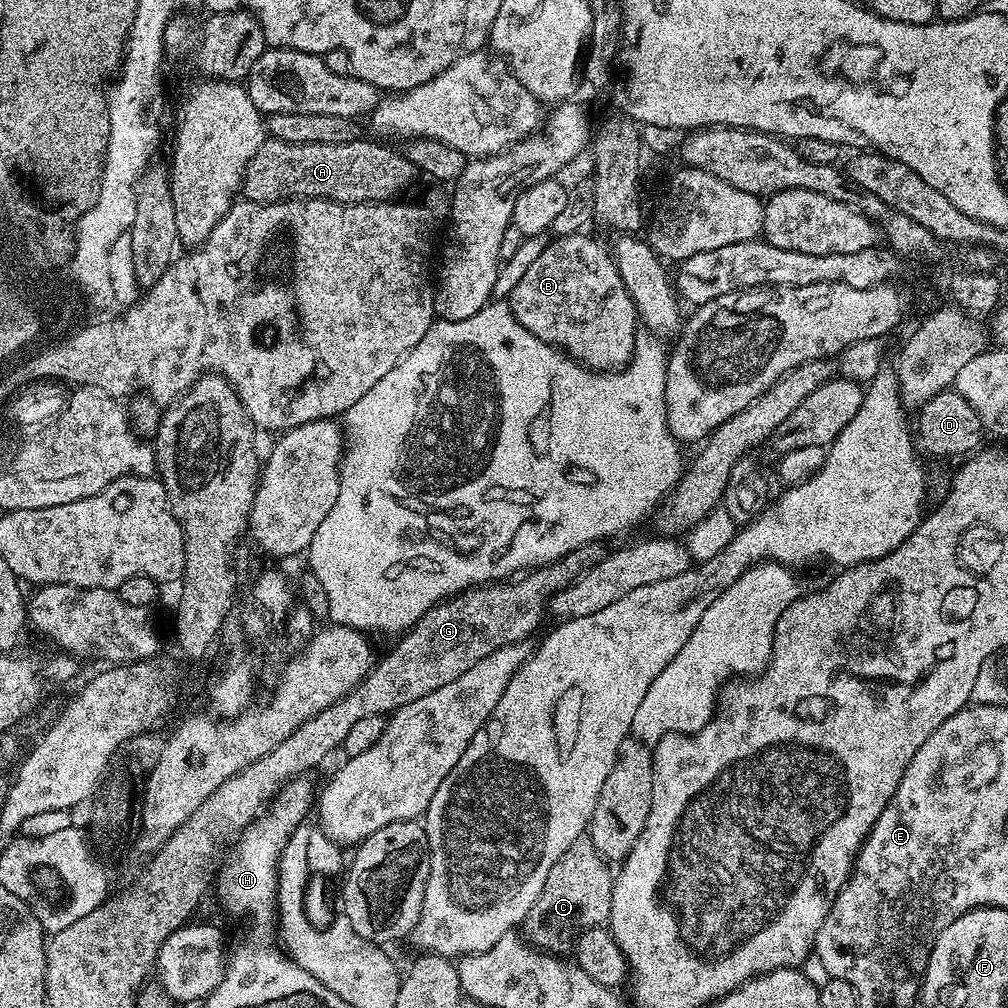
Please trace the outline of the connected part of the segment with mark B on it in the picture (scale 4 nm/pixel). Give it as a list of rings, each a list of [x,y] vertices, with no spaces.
[[[586,235],[549,239],[506,302],[534,338],[554,345],[593,372],[614,372],[625,367],[636,350],[637,310],[609,249]]]

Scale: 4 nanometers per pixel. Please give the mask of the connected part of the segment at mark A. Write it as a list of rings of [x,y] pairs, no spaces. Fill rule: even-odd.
[[[361,138],[356,141],[338,142],[336,145],[326,144],[295,144],[294,142],[284,142],[279,139],[265,139],[263,146],[256,151],[254,158],[250,158],[250,162],[244,171],[244,183],[242,185],[242,196],[245,200],[252,200],[255,204],[273,204],[279,200],[291,200],[293,198],[307,198],[310,200],[333,200],[339,204],[377,204],[383,200],[396,200],[399,192],[404,192],[418,177],[418,169],[411,161],[407,159],[403,151],[395,152],[392,148],[387,148],[387,143],[381,142],[379,139]]]

